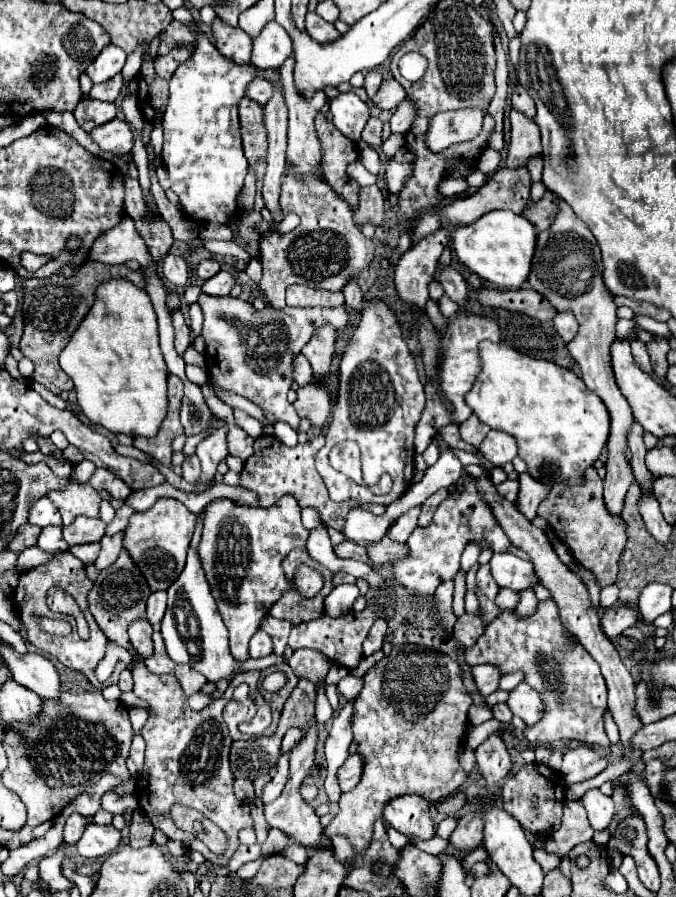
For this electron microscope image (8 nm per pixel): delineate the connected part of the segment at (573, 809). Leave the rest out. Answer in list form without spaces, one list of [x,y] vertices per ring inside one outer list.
[[[570,801],[564,805],[562,827],[546,839],[544,849],[564,857],[566,853],[570,853],[574,845],[590,841],[592,835],[594,835],[594,829],[586,819],[586,809],[582,807],[580,801]]]

